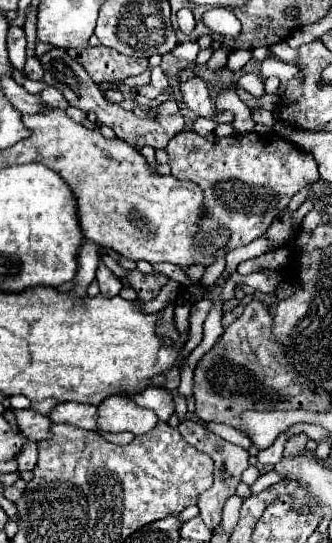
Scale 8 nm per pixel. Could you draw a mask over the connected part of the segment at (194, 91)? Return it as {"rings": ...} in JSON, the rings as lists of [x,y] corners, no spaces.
{"rings":[[[193,77],[189,81],[179,81],[179,89],[183,95],[183,101],[191,111],[195,111],[201,117],[215,117],[219,123],[233,123],[235,115],[233,113],[217,113],[211,105],[211,95],[209,95],[209,85],[201,77]]]}

